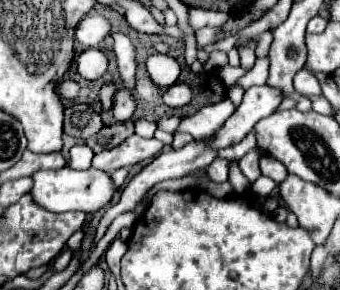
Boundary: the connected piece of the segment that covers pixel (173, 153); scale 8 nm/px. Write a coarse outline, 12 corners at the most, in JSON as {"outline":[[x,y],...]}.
{"outline":[[202,142],[166,150],[122,190],[120,202],[98,224],[98,242],[110,222],[134,210],[158,182],[208,168],[216,152]]}

